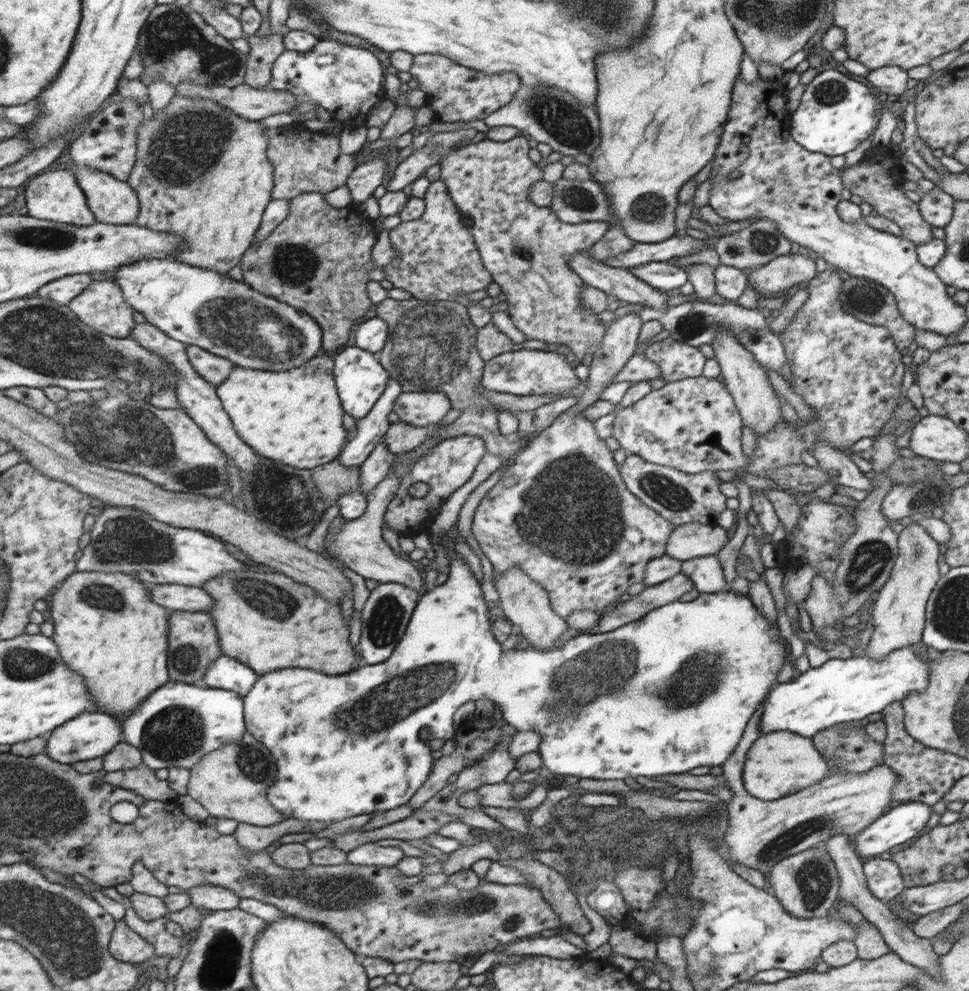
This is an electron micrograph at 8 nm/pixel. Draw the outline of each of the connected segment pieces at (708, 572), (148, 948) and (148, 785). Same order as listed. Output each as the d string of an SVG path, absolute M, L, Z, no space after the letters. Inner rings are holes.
M713 554L684 561L680 573L692 580L699 594L721 593L728 588L719 561Z
M123 919L116 922L110 943L110 951L120 960L133 964L145 964L156 960L155 945L143 938L128 922Z
M141 762L134 769L108 772L104 780L113 783L113 786L131 790L143 796L146 800L178 801L180 798L170 788L168 782L159 780L155 774L155 770L147 766L145 762Z

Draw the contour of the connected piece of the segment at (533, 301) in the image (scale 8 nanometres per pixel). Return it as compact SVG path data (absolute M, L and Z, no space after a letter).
M516 135L514 138L511 138L511 140L507 140L507 142L493 142L491 140L483 139L477 143L452 149L447 154L444 154L443 158L441 158L441 163L439 163L441 168L439 180L445 184L446 191L448 192L450 199L453 201L453 204L458 208L461 214L464 217L471 219L472 226L470 228L470 233L473 244L476 247L478 255L480 256L482 265L489 271L492 282L498 284L500 291L505 294L505 302L507 302L506 313L513 323L513 326L515 326L519 332L522 332L529 340L541 340L545 341L547 344L558 342L559 344L566 345L571 350L569 358L575 358L580 362L585 354L592 354L592 352L597 348L597 345L603 341L604 334L607 332L607 329L603 327L602 323L595 319L596 314L588 312L588 310L584 310L584 308L582 308L578 294L580 288L582 287L583 280L579 280L579 278L577 278L578 274L572 269L571 266L569 266L568 260L570 260L572 256L580 253L580 251L583 252L584 250L591 249L591 246L597 244L597 242L604 237L604 234L608 232L609 223L564 223L560 221L557 214L555 214L550 208L537 208L537 205L534 205L533 202L529 200L529 186L533 186L541 180L541 168L539 168L539 166L535 166L535 164L527 158L527 150L529 150L529 146L527 146L525 135Z

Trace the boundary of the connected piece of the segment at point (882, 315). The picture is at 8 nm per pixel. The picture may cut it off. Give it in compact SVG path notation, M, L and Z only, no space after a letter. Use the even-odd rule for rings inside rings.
M853 276L842 280L841 296L839 299L841 307L850 315L861 319L861 322L866 322L873 326L884 326L892 333L893 342L896 342L897 347L905 348L905 346L909 346L913 336L916 336L912 323L906 322L900 314L899 308L896 306L895 296L872 280Z

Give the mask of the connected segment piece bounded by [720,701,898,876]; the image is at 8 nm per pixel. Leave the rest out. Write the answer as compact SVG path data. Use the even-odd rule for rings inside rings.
M761 701L756 706L739 744L720 766L726 780L725 787L732 792L731 800L726 803L727 828L723 837L728 848L726 861L730 866L742 865L765 876L783 858L826 841L831 835L847 835L852 839L887 810L892 801L892 786L898 778L886 764L881 763L861 774L831 770L813 786L777 800L753 798L744 789L742 768L747 749L760 735L759 717L763 713L763 704Z

